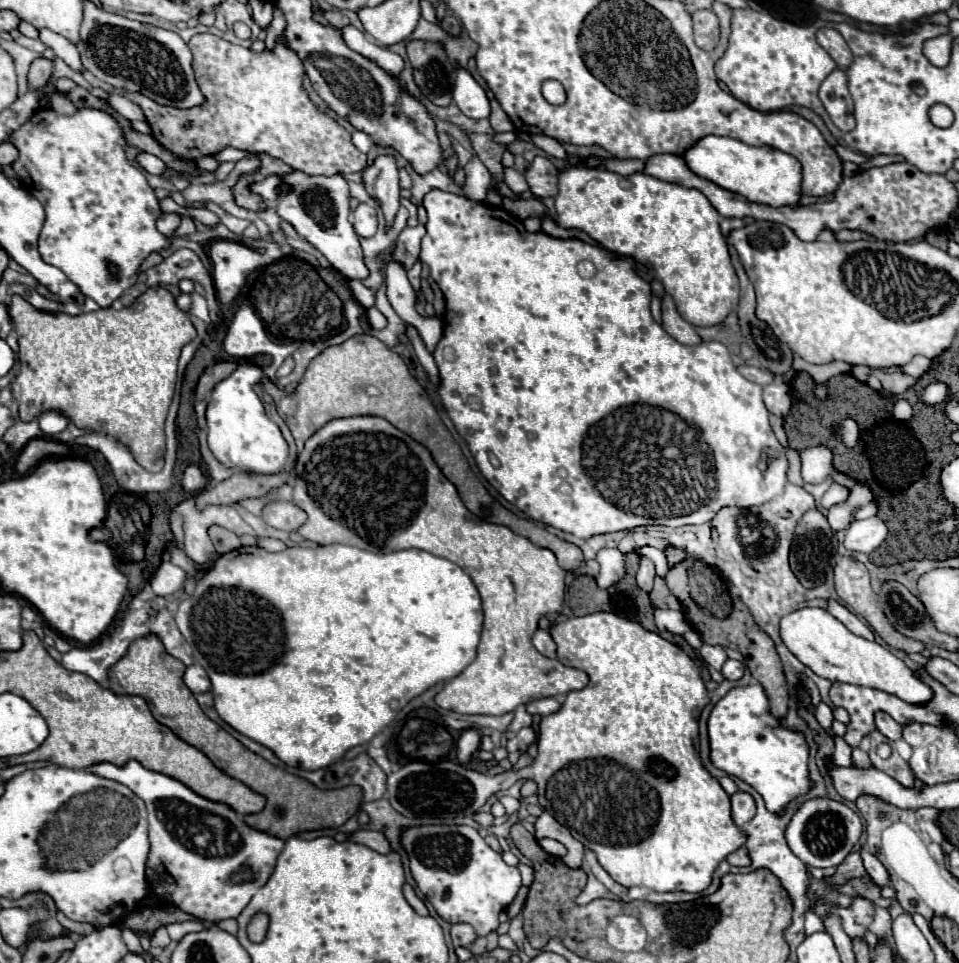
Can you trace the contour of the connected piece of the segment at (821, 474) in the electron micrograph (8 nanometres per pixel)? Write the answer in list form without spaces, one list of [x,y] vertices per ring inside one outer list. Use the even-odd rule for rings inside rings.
[[[808,447],[800,451],[802,477],[806,483],[822,483],[832,471],[832,453],[826,447]]]

